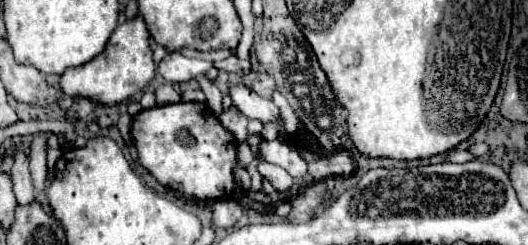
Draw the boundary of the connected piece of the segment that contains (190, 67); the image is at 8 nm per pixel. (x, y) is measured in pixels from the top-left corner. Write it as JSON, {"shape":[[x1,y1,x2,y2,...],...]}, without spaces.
{"shape":[[171,53,167,55,159,65,157,71,165,77,165,81,169,83,183,83,183,81,191,81,203,73,207,73,211,69,209,61,201,61,201,59,189,59,183,57,179,53]]}

